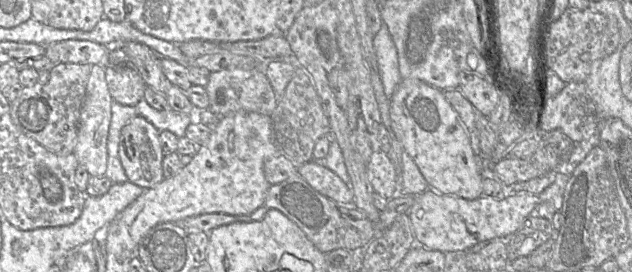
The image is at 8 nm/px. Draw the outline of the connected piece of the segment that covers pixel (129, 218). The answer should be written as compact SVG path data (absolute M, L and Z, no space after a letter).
M236 112L221 116L212 126L206 144L191 162L171 178L164 178L144 192L107 226L107 233L118 233L127 249L136 255L144 235L154 226L208 213L249 215L265 201L270 184L264 175L264 162L278 153L270 116Z

